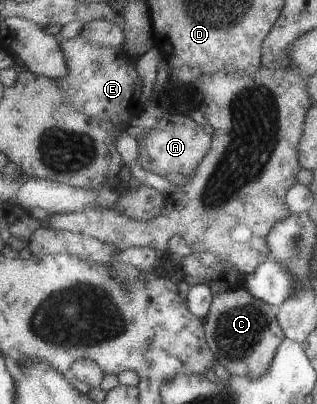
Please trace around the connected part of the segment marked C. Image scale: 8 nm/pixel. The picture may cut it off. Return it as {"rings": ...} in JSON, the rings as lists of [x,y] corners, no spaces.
{"rings":[[[242,287],[214,295],[210,312],[204,319],[206,338],[217,359],[230,360],[222,364],[231,375],[250,376],[254,380],[270,370],[278,348],[286,340],[278,313],[277,306],[252,296]]]}

